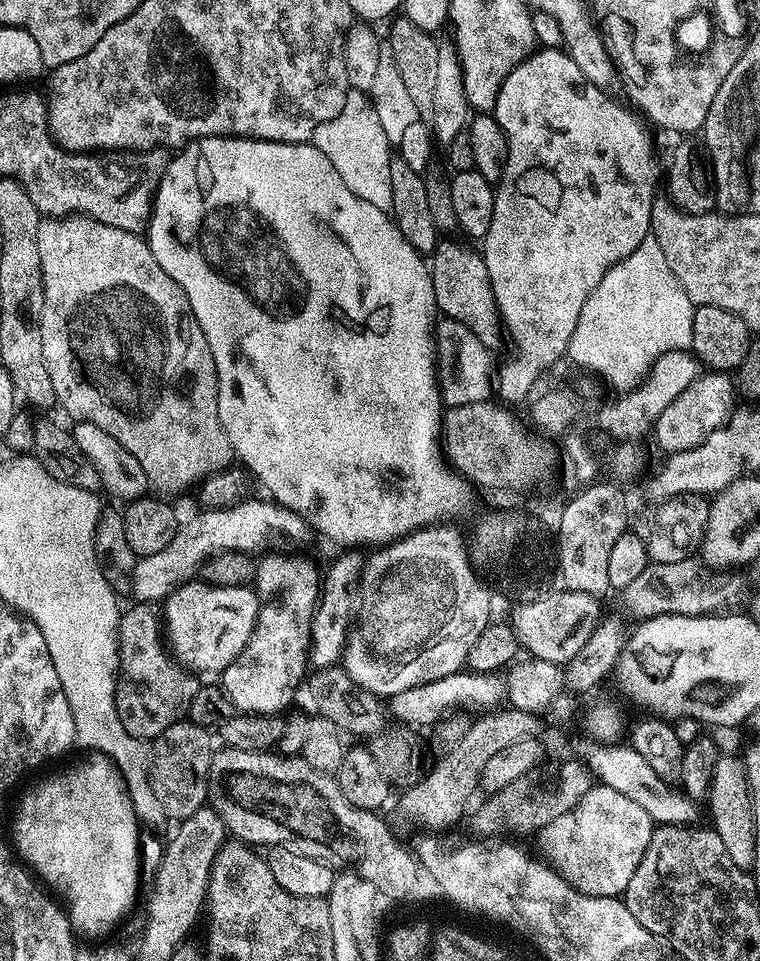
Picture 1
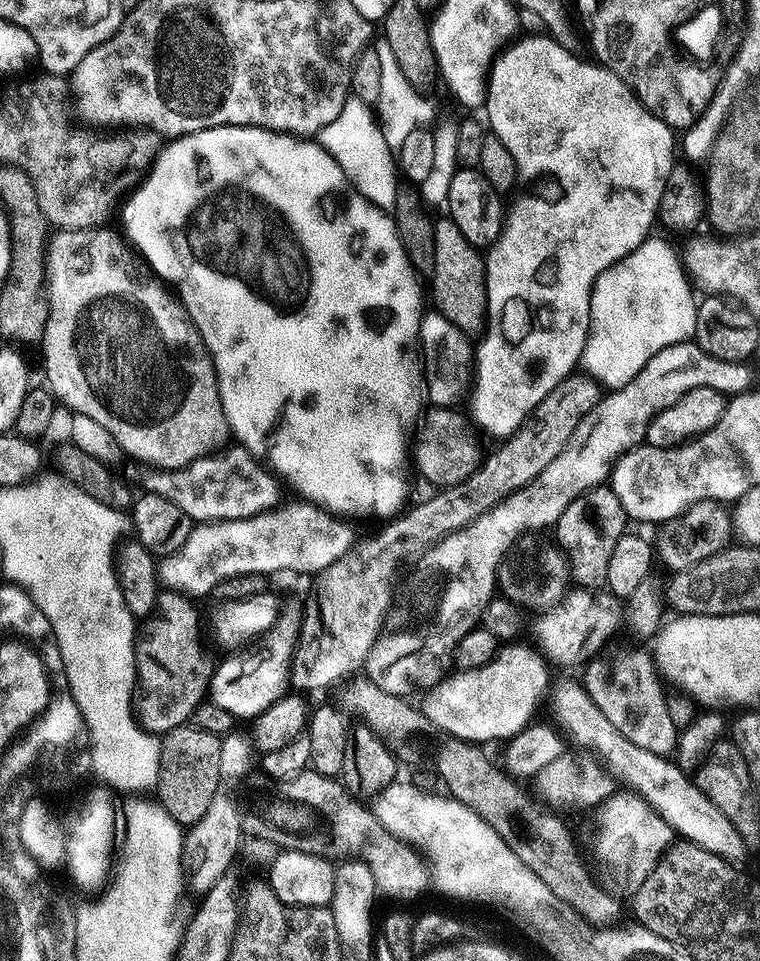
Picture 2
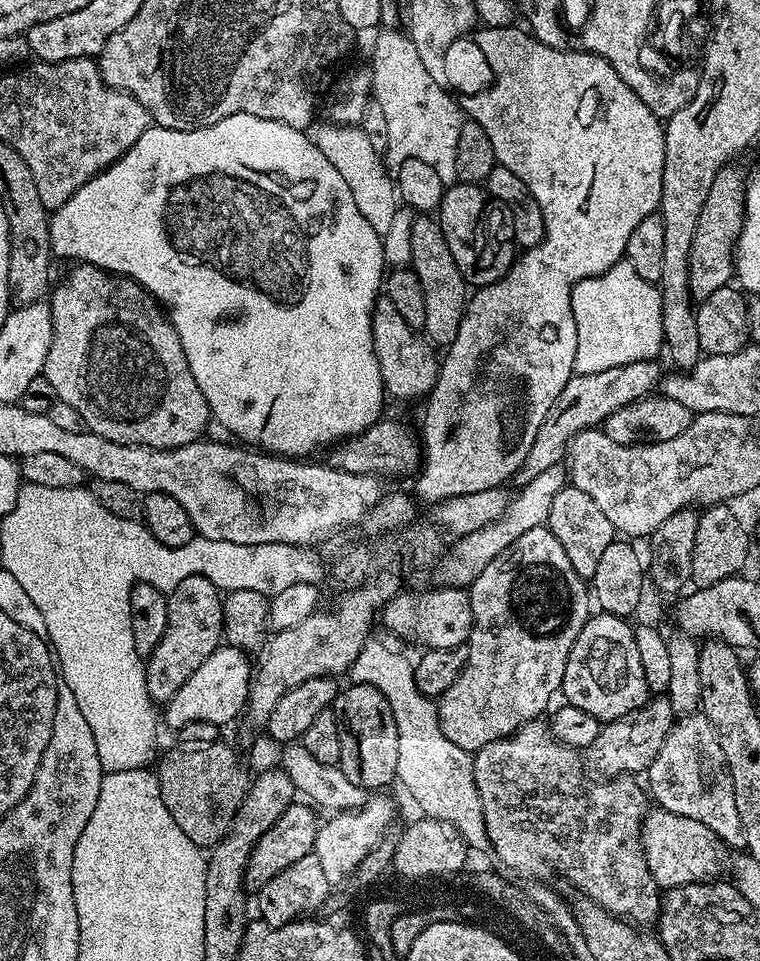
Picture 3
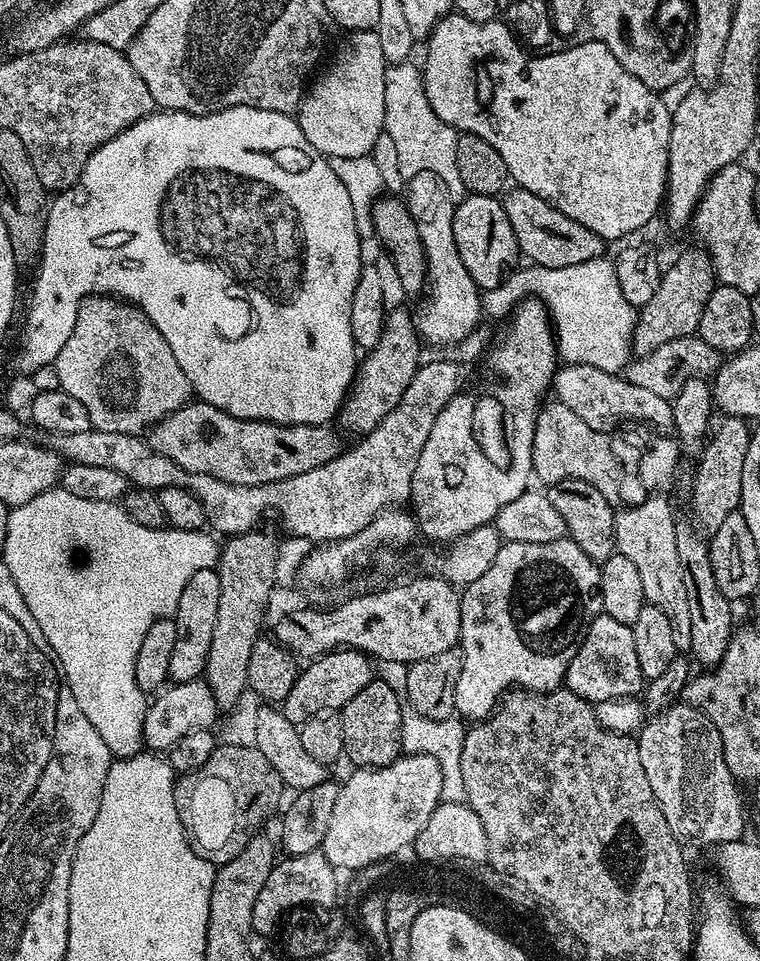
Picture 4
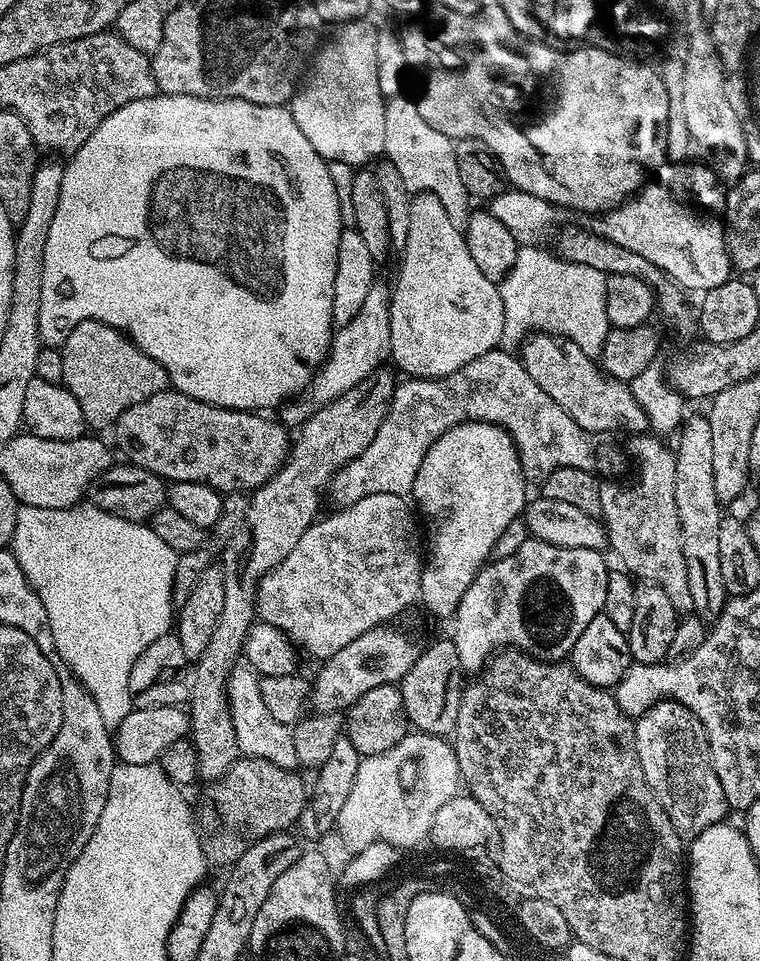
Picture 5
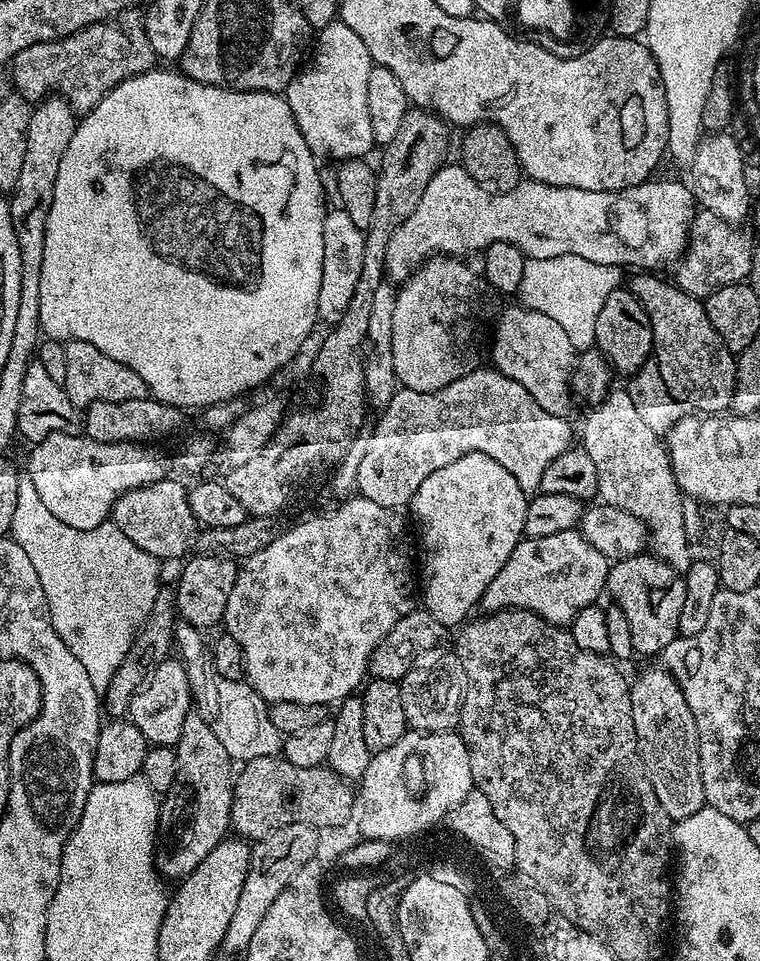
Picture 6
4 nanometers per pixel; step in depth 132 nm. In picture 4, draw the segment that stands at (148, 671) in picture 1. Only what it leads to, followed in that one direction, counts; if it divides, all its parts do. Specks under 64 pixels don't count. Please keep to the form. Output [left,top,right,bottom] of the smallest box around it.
[169,568,220,684]

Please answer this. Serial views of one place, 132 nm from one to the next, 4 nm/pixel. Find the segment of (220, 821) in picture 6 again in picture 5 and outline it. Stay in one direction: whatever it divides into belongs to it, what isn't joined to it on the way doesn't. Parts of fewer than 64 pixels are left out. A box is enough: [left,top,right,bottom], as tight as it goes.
[186,366,398,782]

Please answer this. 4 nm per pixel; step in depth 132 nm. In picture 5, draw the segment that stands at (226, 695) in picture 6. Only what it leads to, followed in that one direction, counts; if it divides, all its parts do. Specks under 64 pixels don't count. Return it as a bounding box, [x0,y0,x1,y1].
[227,662,298,770]

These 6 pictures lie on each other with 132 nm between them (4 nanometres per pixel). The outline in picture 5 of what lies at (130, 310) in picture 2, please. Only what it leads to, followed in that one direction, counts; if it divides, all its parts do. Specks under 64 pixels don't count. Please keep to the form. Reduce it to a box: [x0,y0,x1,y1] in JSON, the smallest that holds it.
[62,320,169,429]

